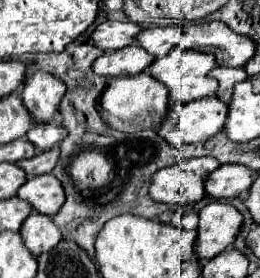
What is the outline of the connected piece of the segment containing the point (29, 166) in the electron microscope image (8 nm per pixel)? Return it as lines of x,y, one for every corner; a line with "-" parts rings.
54,146
52,150
46,150
34,158
28,158
28,160
22,160
18,162
20,168
24,168
24,172
28,176
34,176
34,174
46,174
46,172
52,172
56,162
60,158
60,148

